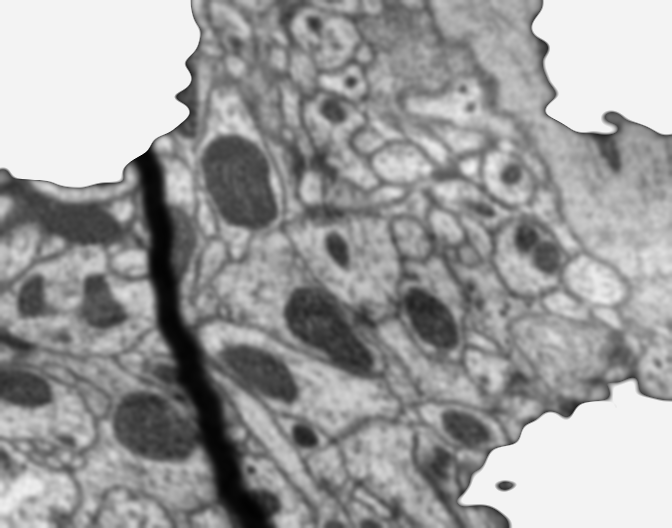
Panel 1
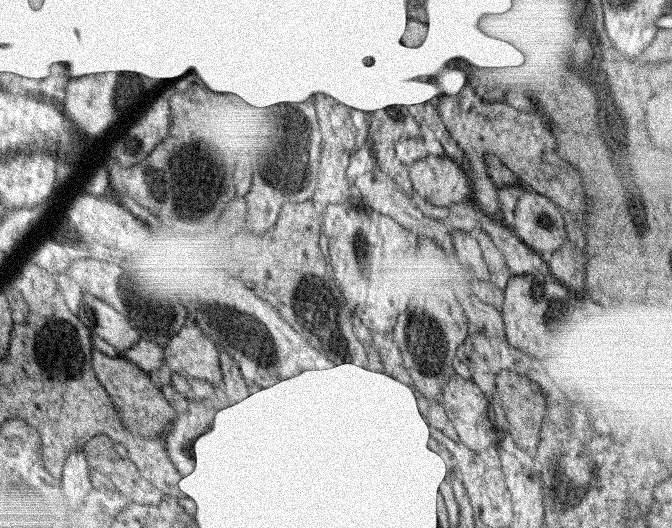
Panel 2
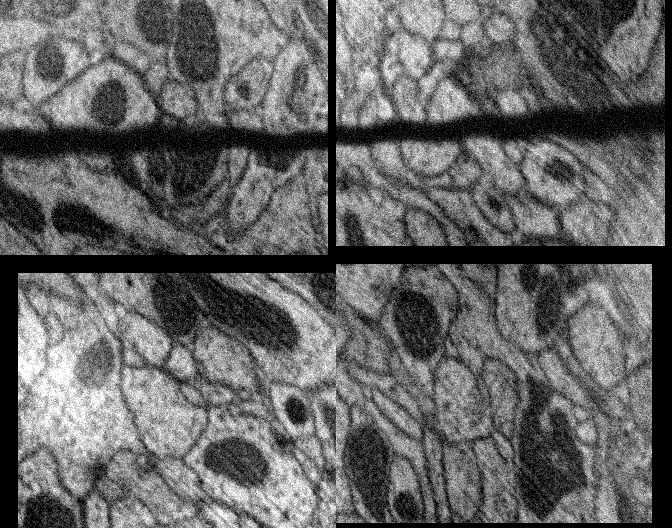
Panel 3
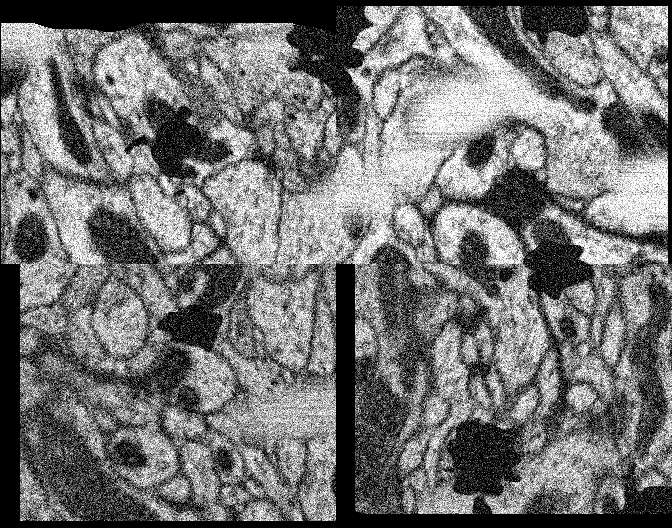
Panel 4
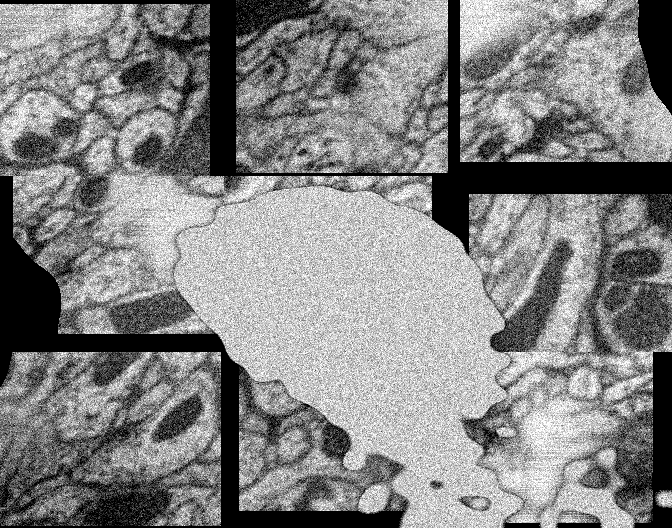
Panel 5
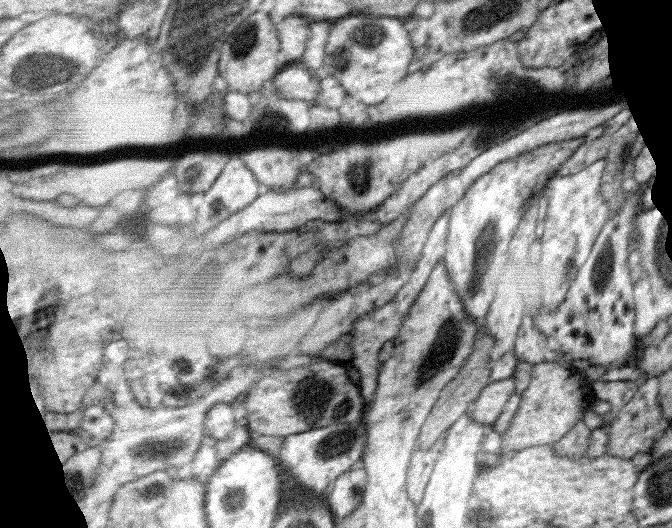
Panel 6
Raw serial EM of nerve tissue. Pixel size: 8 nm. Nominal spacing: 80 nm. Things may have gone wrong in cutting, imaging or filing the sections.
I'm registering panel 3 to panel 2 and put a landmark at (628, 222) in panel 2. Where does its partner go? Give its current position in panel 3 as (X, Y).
(640, 161)

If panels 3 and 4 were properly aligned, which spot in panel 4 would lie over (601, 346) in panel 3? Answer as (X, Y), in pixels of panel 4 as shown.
(118, 326)

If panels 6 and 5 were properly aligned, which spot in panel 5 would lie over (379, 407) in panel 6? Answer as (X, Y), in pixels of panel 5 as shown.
(577, 294)

